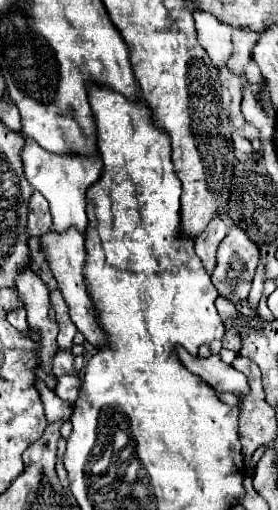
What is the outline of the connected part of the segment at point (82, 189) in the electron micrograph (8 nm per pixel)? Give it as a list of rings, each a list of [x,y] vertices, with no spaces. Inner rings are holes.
[[[27,140],[25,150],[21,152],[21,158],[23,158],[27,180],[49,202],[51,216],[53,216],[53,230],[67,232],[69,228],[77,228],[81,234],[85,234],[87,226],[89,226],[89,220],[85,214],[85,208],[87,208],[85,194],[87,194],[89,186],[93,186],[103,174],[101,160],[97,160],[97,158],[91,160],[85,156],[57,156],[57,154],[51,154],[51,152],[39,148],[39,144],[33,140]]]

